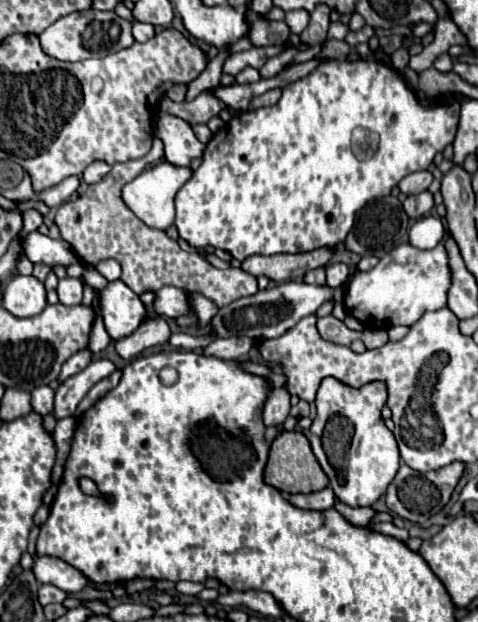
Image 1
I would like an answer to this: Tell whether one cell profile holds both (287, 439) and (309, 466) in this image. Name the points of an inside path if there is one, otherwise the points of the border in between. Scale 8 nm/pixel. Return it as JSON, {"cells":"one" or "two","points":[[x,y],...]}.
{"cells":"one","points":[[293,453]]}

